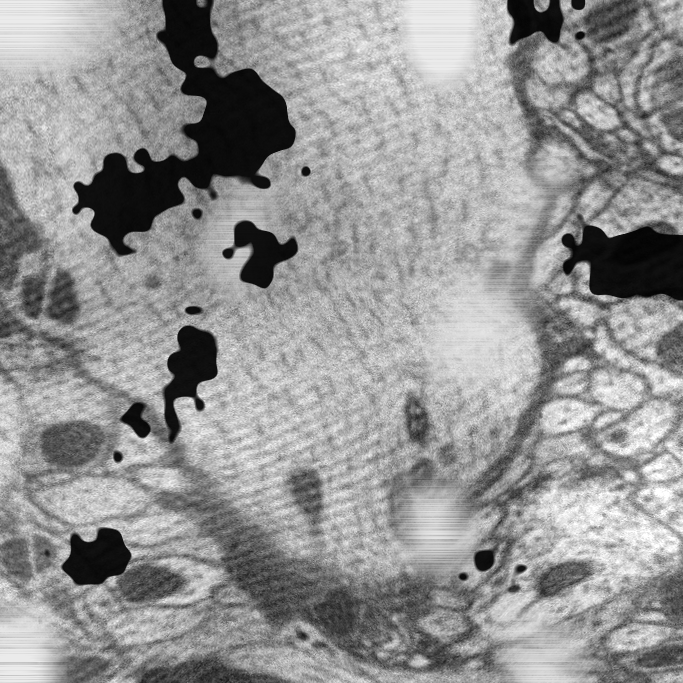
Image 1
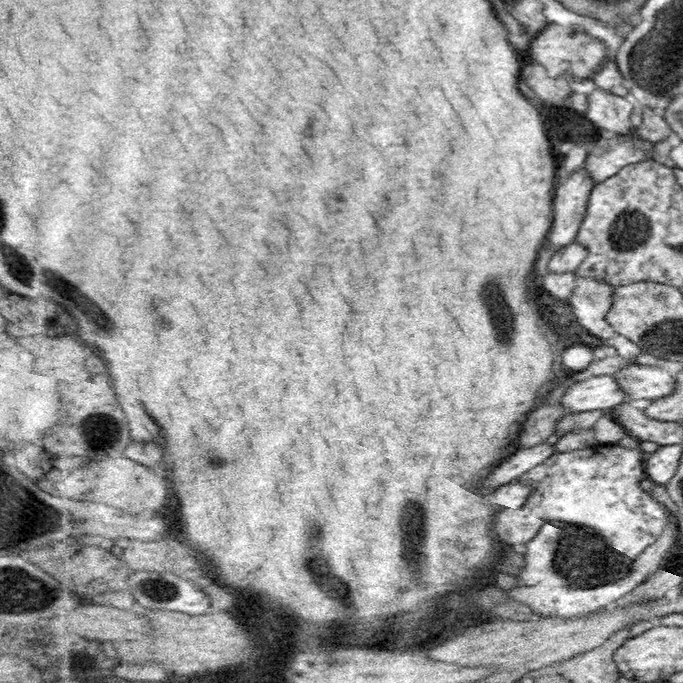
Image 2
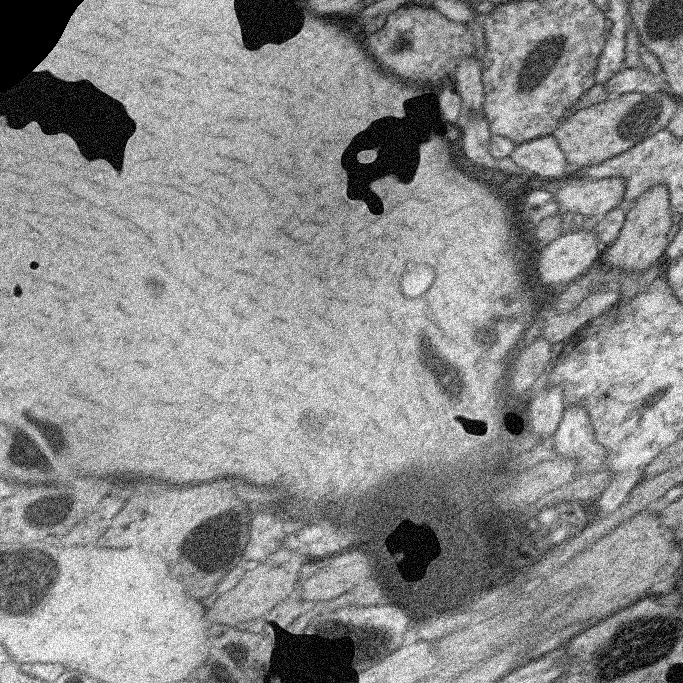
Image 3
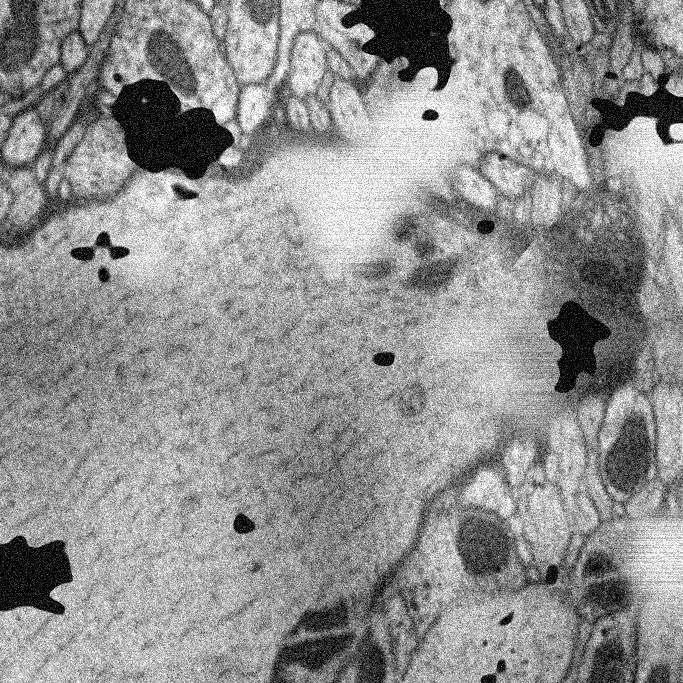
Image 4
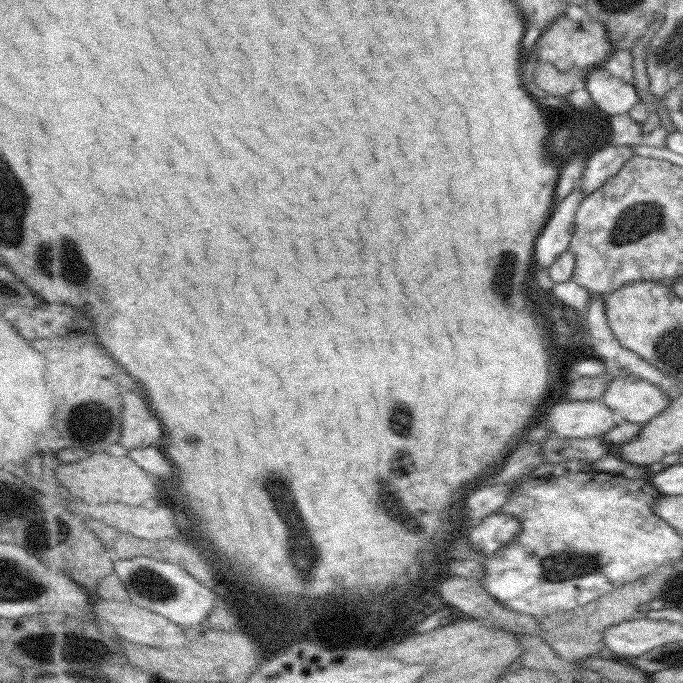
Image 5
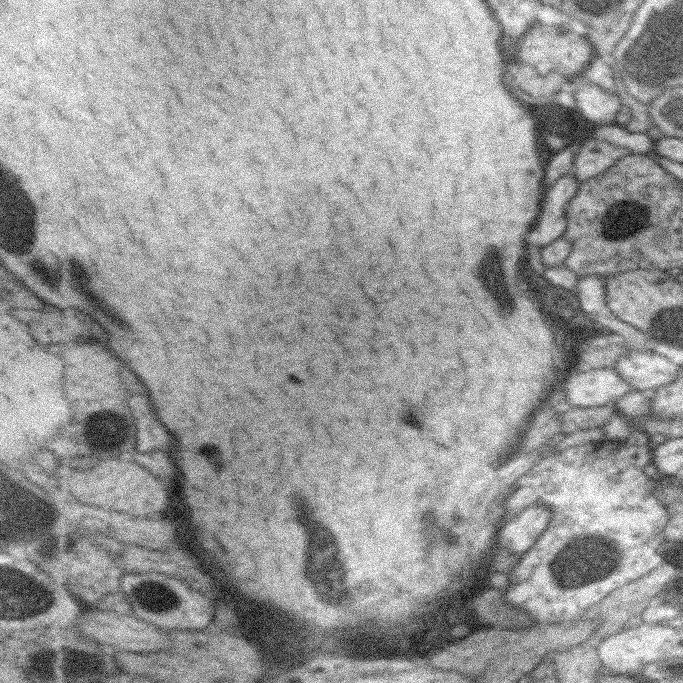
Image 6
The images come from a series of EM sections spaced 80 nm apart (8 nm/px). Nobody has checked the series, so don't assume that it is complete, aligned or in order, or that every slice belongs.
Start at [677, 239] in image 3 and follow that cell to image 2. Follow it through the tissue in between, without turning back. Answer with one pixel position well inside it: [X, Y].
[662, 467]

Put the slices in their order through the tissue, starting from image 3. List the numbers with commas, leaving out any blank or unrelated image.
3, 4, 1, 5, 6, 2

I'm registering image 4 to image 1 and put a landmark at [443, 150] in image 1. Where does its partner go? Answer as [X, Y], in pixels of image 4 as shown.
[116, 285]

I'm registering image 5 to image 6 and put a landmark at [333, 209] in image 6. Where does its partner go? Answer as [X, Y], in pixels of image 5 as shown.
[356, 217]

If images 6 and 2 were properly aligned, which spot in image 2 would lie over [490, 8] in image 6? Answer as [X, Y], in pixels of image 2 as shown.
[500, 5]

